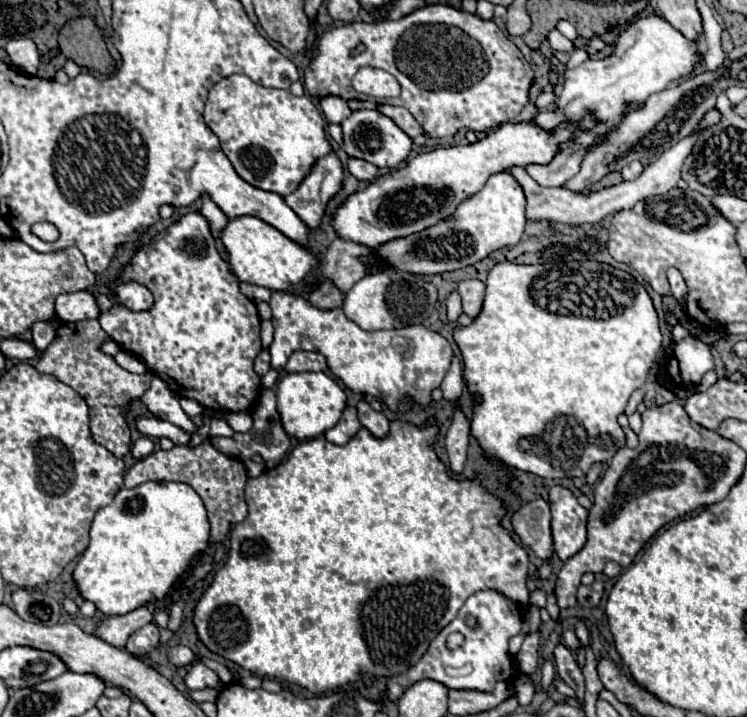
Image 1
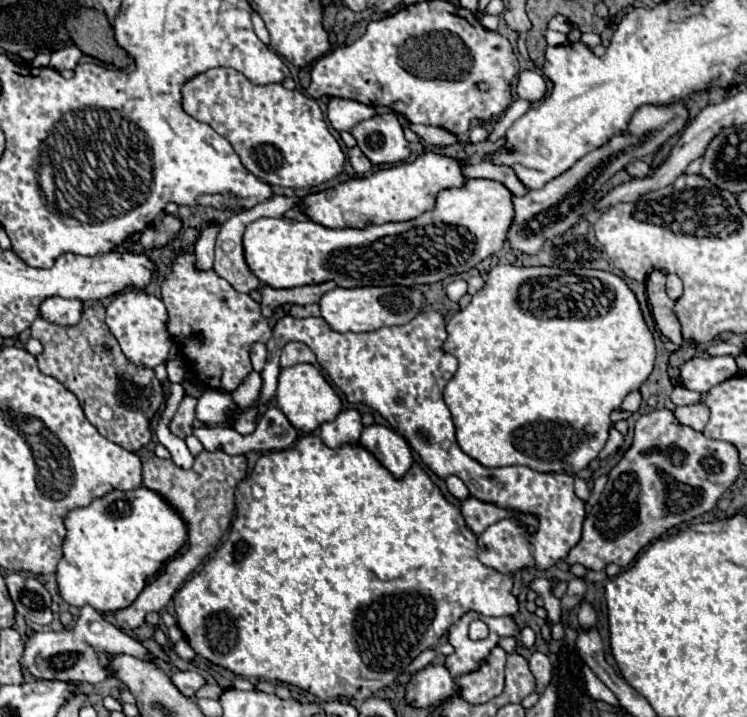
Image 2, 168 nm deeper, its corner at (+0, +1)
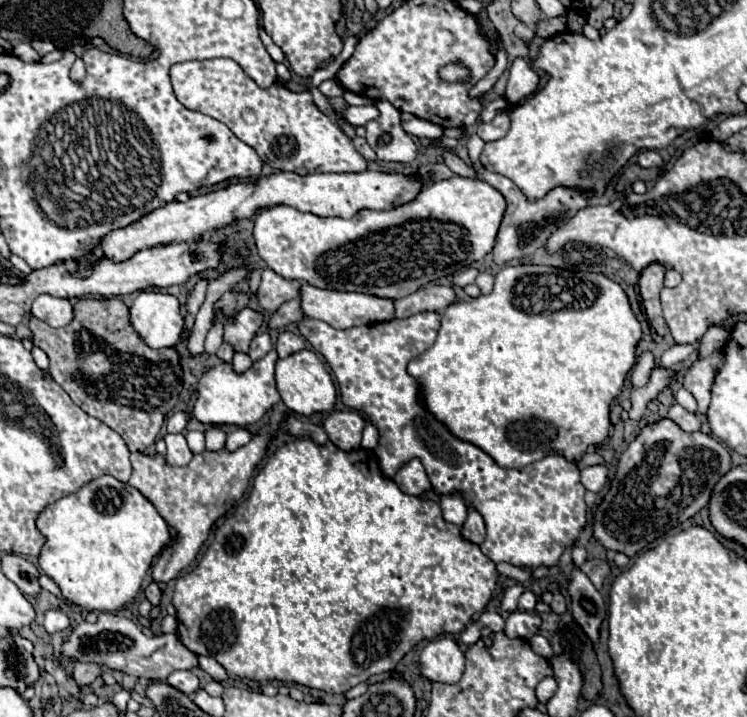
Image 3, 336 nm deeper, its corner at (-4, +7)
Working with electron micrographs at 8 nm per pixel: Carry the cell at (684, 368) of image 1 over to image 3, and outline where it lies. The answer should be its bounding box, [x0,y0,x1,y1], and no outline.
[683,352,723,416]

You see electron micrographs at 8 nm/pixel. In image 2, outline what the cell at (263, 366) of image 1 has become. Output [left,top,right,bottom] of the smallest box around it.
[251,342,267,372]

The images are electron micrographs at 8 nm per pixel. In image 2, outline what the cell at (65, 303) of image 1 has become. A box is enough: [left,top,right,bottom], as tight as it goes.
[41,298,83,326]

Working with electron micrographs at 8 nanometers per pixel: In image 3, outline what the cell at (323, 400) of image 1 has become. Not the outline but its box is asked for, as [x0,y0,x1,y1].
[275,350,337,414]

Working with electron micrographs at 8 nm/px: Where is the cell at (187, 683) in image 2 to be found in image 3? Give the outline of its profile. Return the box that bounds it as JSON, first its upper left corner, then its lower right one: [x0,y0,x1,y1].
[167,670,199,694]

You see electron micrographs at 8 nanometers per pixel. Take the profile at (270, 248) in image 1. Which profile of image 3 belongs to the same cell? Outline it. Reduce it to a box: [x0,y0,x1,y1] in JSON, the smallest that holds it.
[255,176,505,300]

